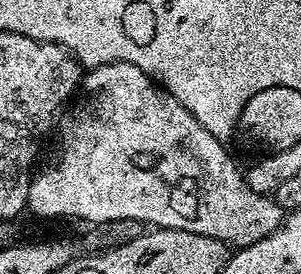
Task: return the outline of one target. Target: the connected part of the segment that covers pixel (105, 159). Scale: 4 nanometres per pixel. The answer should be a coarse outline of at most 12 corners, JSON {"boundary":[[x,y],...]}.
{"boundary":[[137,65],[82,76],[26,210],[247,247],[284,219]]}

